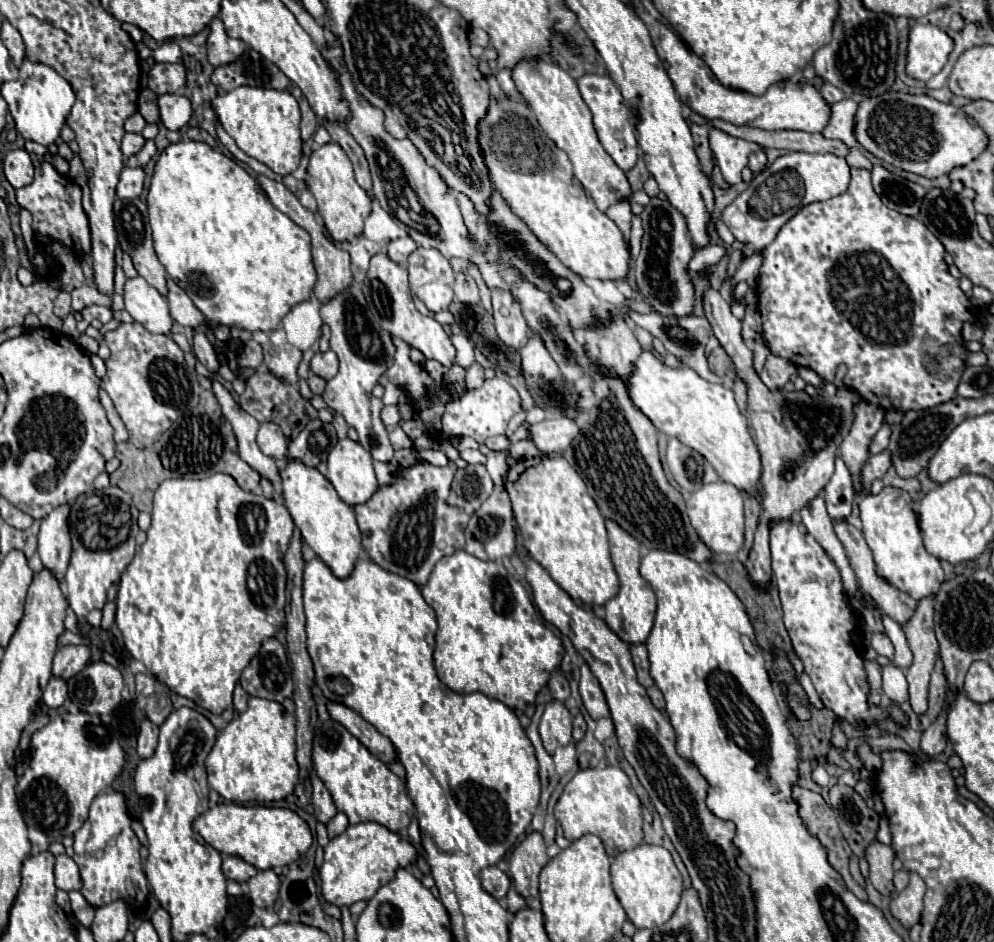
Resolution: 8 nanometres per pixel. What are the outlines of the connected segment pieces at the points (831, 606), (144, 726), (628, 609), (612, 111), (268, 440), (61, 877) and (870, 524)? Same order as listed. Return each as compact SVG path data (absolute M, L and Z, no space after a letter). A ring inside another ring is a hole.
M789 520L771 528L771 560L773 578L783 604L785 628L791 636L793 649L801 658L803 668L809 674L825 708L833 710L839 718L853 724L875 724L887 714L897 718L899 722L905 722L905 714L895 706L867 704L863 658L855 644L857 616L847 608L847 596L843 594L841 576L825 550L799 526L799 522Z
M145 718L141 722L141 728L139 728L139 746L137 746L137 752L139 752L141 758L153 756L153 752L157 748L157 732L159 732L159 728L151 720Z
M607 520L607 532L609 532L609 544L611 544L611 558L613 558L619 582L621 582L621 590L615 598L611 598L605 604L605 612L607 612L605 622L625 644L629 644L629 646L645 644L645 640L653 628L657 602L655 602L653 590L649 588L649 582L639 574L641 544L637 544L637 540L633 540L633 536L629 536L623 528L617 528L617 524L613 524L611 520Z
M585 74L585 76L577 78L577 86L579 86L581 98L585 100L585 104L589 106L589 110L593 114L593 126L595 126L595 132L597 132L603 148L607 150L607 154L615 160L615 164L621 170L625 170L625 172L631 170L637 162L639 146L637 146L637 138L635 138L635 122L631 118L631 110L625 104L621 90L605 74Z
M263 422L257 432L257 446L261 448L263 454L283 460L287 456L287 438L281 432L281 428L273 422Z
M67 854L55 856L55 886L65 890L65 892L81 888L79 868L73 862L73 858L67 856Z
M885 486L883 492L877 496L873 494L865 496L859 502L859 510L863 520L863 534L867 546L873 552L877 576L887 580L897 590L907 592L913 600L923 600L927 596L933 596L939 590L945 576L939 560L933 554L929 554L923 546L911 496L905 490Z

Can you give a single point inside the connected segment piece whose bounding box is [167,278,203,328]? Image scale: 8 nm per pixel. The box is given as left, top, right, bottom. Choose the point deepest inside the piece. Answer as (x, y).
(182, 310)

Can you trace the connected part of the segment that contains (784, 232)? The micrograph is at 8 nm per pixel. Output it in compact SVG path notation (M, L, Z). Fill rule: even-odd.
M851 168L851 182L849 188L835 196L829 198L825 202L813 202L803 206L777 234L777 238L773 240L773 244L769 244L769 248L761 250L761 270L759 270L759 284L757 284L757 306L763 318L763 338L769 346L769 350L775 356L781 356L789 362L793 362L795 366L805 366L815 370L825 382L833 382L835 372L841 364L847 366L847 374L843 376L843 382L847 388L855 390L861 398L865 398L871 404L877 404L885 410L889 408L901 408L901 410L925 410L925 408L933 408L937 404L943 404L945 400L951 400L955 396L955 388L957 388L957 380L961 380L961 372L965 368L965 348L963 348L963 340L961 340L961 326L965 320L971 318L971 304L967 300L967 296L961 292L959 288L959 280L953 278L949 274L949 268L943 260L945 256L945 248L943 244L929 232L929 228L925 228L925 224L921 224L921 220L913 218L913 216L903 216L891 208L887 208L881 198L873 192L871 188L871 174L869 170L863 168ZM931 342L933 344L933 352L937 348L937 352L941 352L941 358L947 358L943 364L945 374L935 376L929 372L927 364L925 364L925 356L921 352L921 344Z

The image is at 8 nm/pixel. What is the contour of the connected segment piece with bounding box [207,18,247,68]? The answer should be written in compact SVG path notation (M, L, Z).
M219 18L211 22L211 34L207 38L207 54L209 54L209 62L215 68L235 62L245 50L247 44L243 40L233 40L225 34L223 22Z

